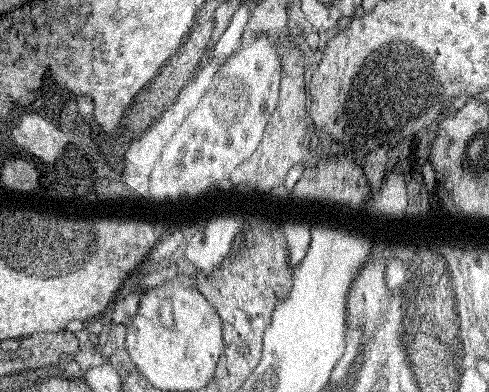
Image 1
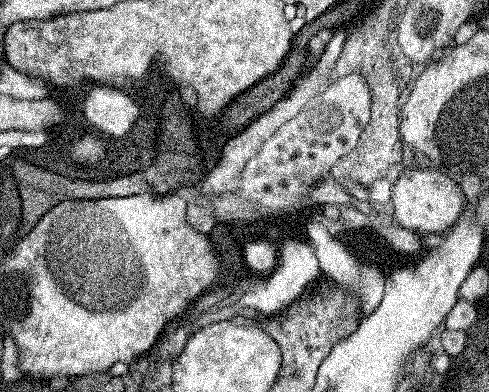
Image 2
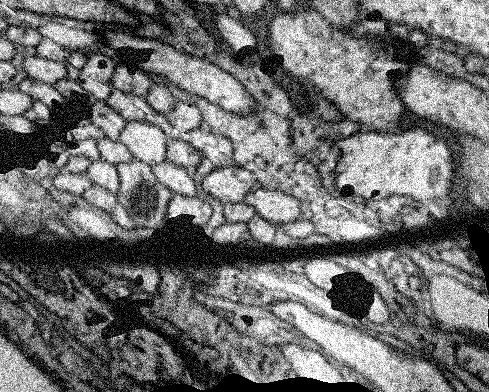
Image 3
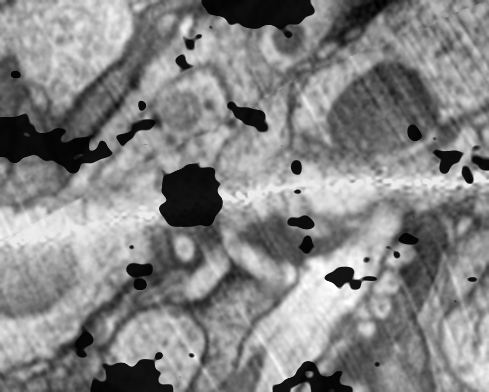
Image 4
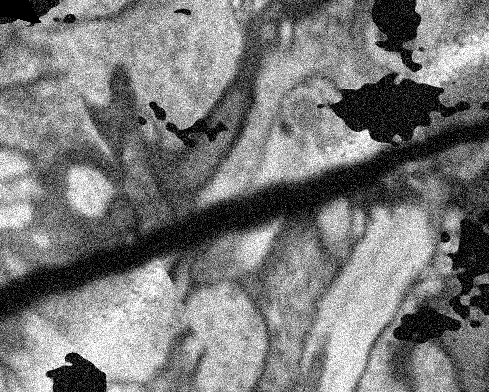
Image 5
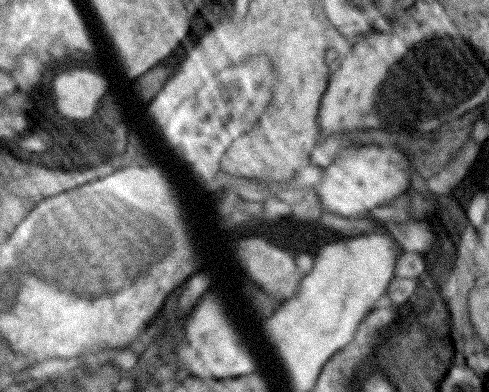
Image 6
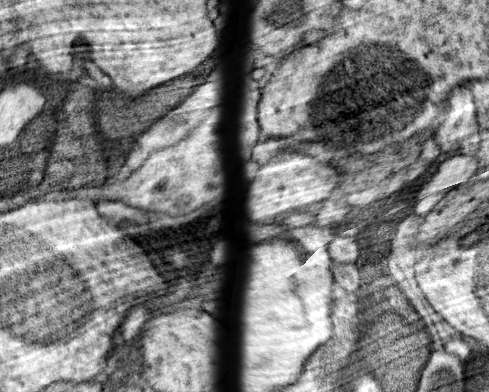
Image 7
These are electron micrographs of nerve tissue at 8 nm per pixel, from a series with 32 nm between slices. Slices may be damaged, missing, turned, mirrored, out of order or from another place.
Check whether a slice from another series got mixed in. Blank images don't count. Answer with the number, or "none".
3

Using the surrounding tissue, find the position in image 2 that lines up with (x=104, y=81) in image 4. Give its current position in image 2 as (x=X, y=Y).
(x=257, y=87)

